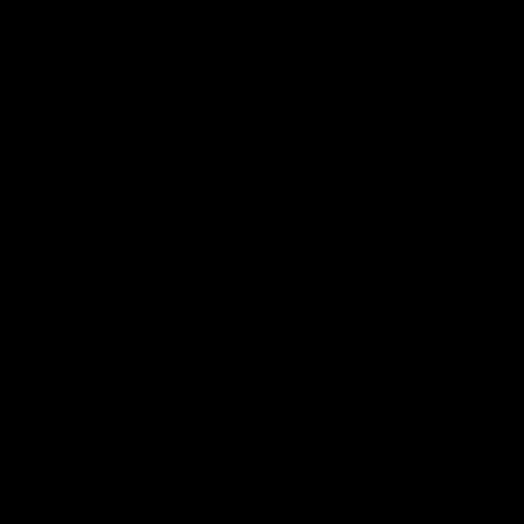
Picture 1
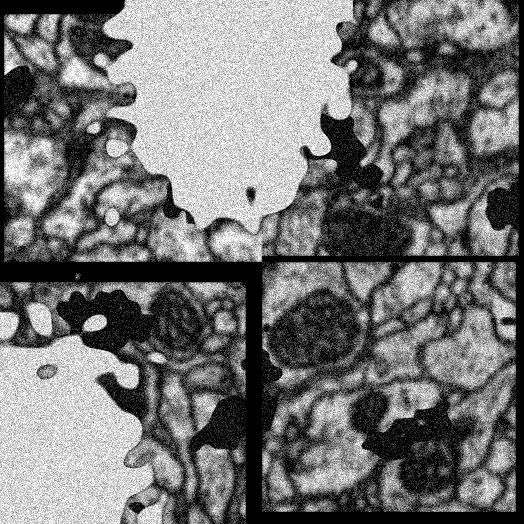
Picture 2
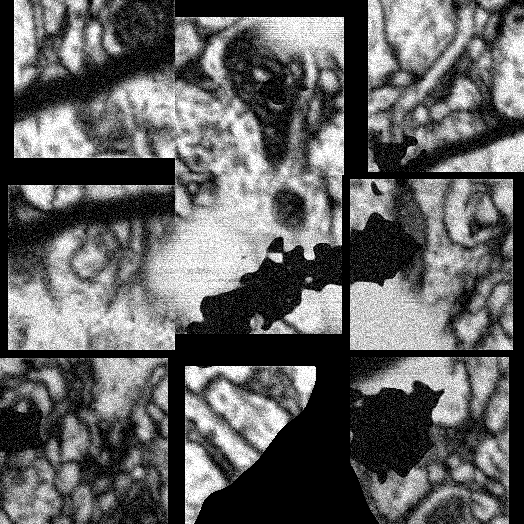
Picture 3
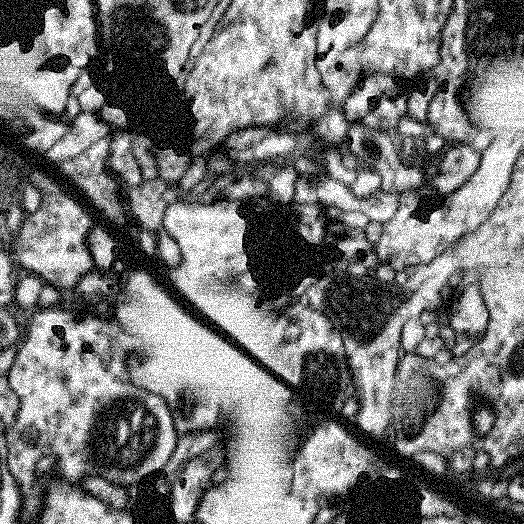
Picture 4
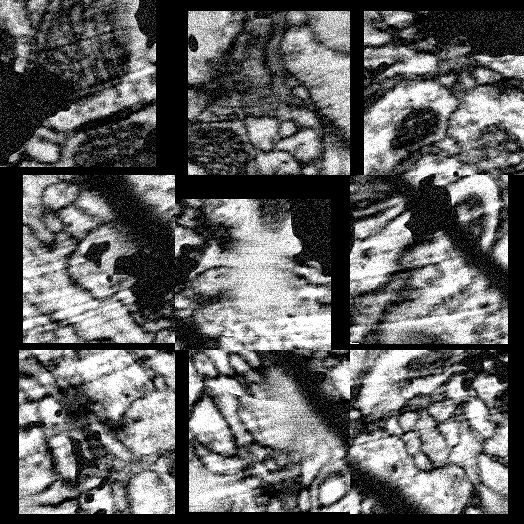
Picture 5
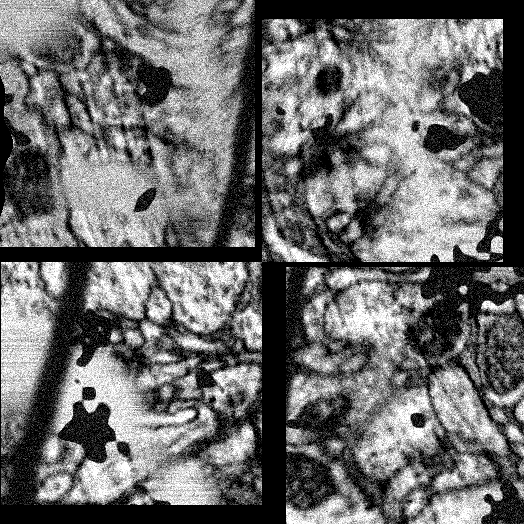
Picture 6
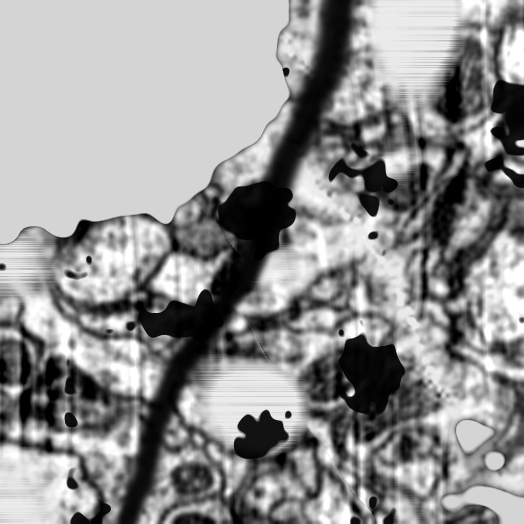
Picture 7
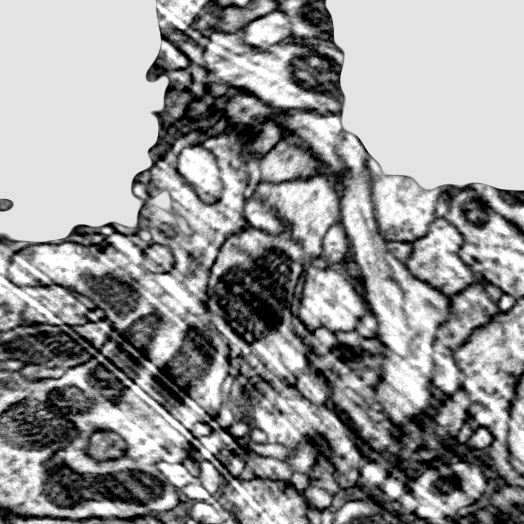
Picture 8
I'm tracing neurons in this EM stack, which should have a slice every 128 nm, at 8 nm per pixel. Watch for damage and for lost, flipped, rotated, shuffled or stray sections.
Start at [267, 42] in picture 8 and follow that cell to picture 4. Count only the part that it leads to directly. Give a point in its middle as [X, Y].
[414, 332]

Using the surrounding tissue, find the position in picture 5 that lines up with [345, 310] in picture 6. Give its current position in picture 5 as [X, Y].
[235, 498]

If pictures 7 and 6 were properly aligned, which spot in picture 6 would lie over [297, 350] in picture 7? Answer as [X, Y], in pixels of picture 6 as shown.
[402, 307]

